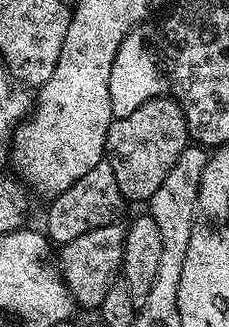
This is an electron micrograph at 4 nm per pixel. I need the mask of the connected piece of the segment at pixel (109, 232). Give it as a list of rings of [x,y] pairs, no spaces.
[[[122,223],[96,227],[96,231],[87,231],[72,239],[72,243],[61,246],[56,253],[58,272],[62,274],[68,291],[74,297],[74,304],[79,310],[97,310],[108,287],[119,276],[122,268],[122,252],[126,239],[127,226]]]

